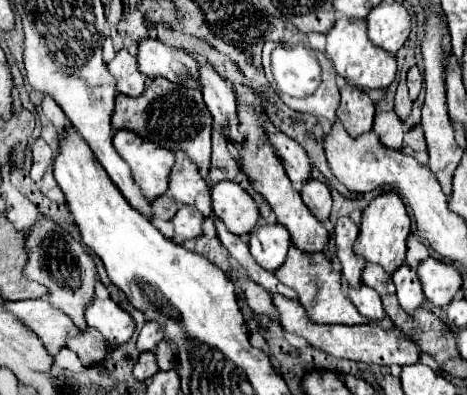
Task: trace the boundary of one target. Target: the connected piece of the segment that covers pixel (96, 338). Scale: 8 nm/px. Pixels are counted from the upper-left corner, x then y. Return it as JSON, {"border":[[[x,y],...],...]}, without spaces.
{"border":[[[87,327],[85,331],[79,331],[71,339],[67,339],[65,347],[71,349],[71,351],[75,351],[79,355],[79,359],[81,359],[83,365],[101,363],[103,357],[105,357],[105,351],[107,351],[105,339],[93,327]]]}

